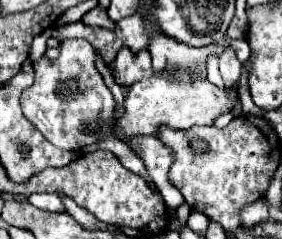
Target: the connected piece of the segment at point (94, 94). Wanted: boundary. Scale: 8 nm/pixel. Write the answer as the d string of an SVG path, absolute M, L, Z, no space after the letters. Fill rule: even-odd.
M64 40L60 44L60 56L56 60L40 58L34 70L34 84L22 92L20 104L24 116L36 124L48 142L60 150L76 152L82 146L108 138L108 120L112 120L116 102L94 66L92 44L86 40ZM96 128L100 128L100 136L96 136Z

